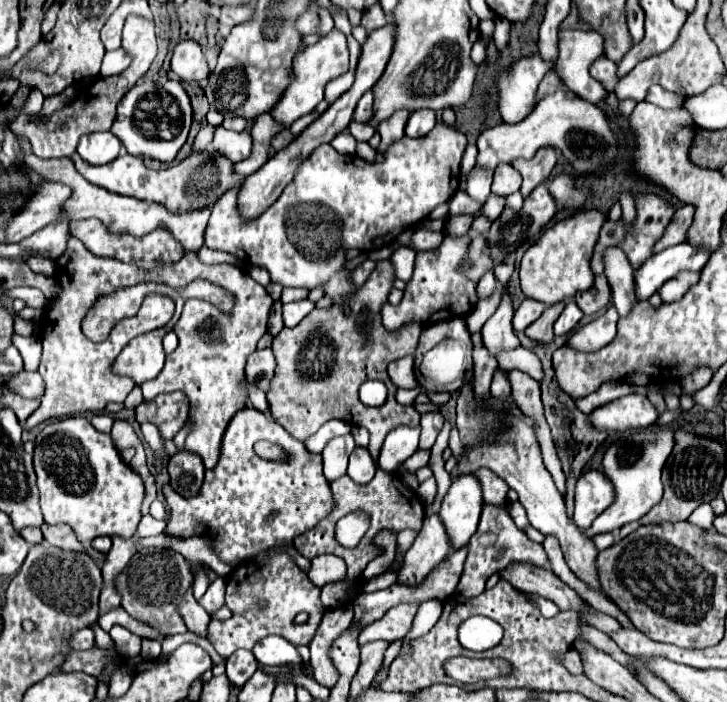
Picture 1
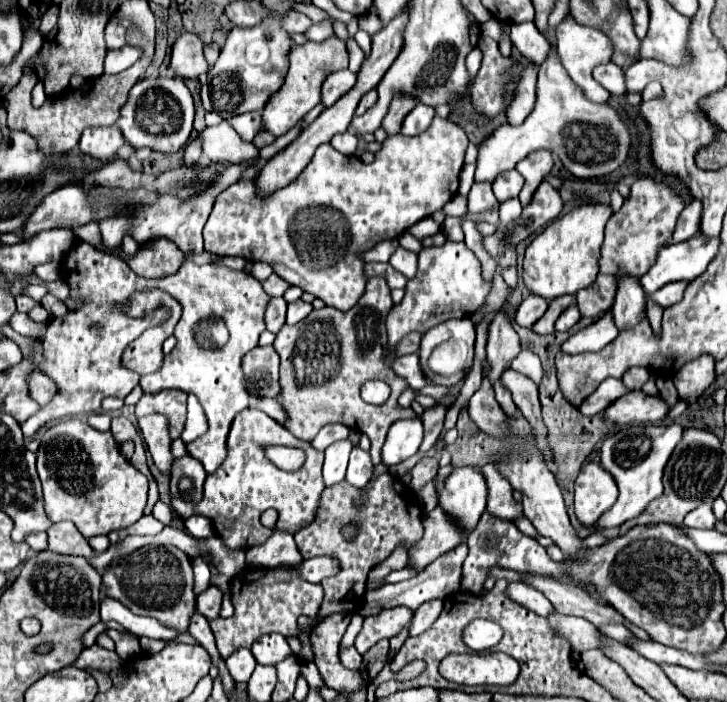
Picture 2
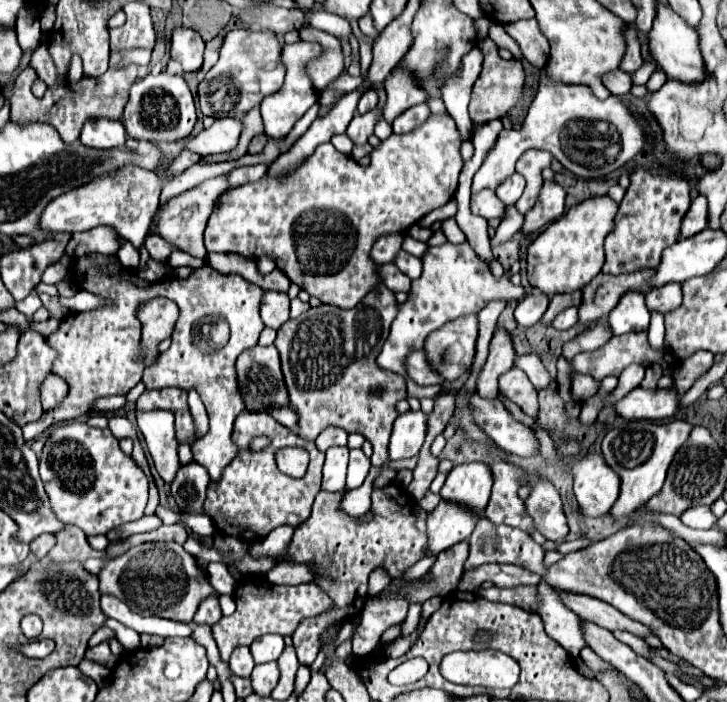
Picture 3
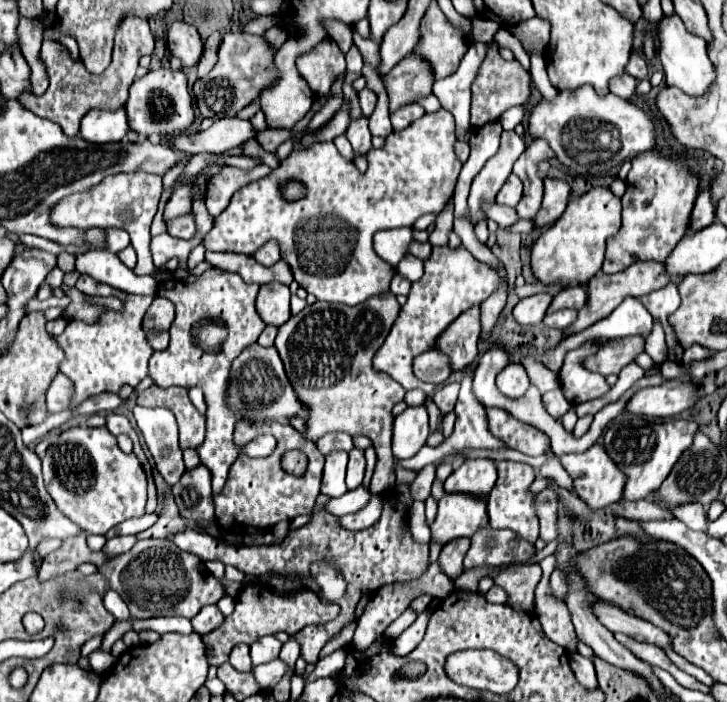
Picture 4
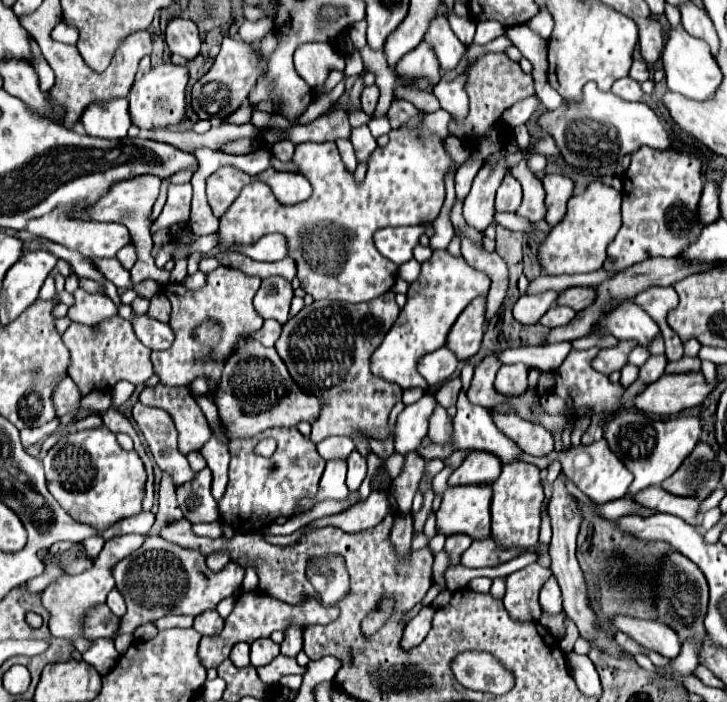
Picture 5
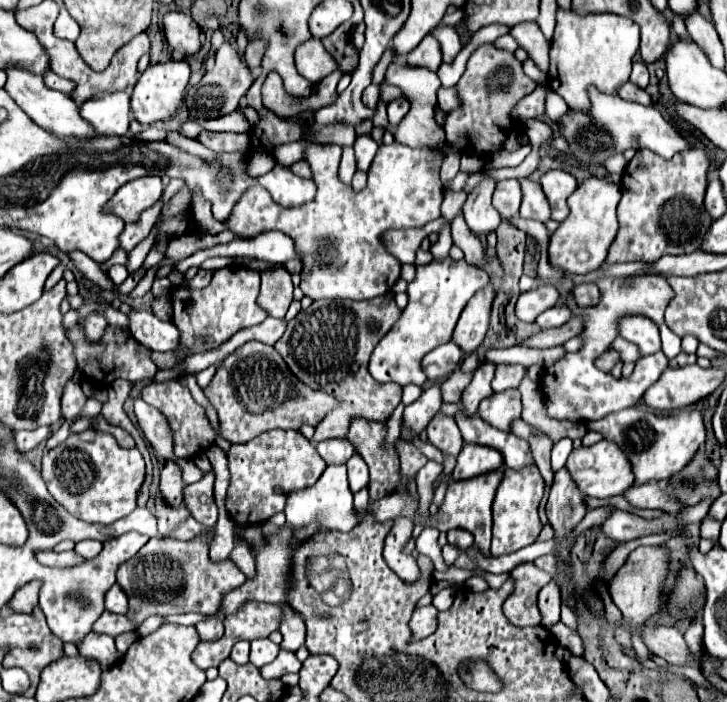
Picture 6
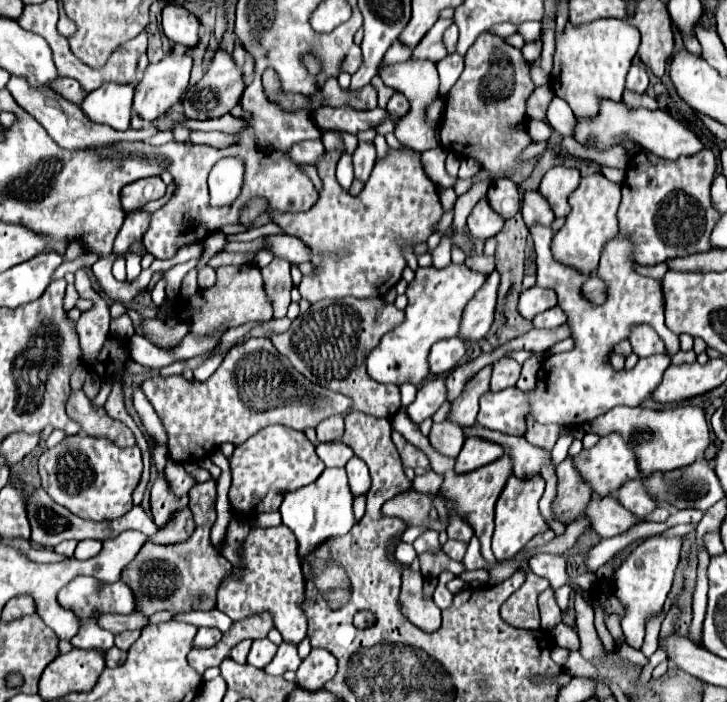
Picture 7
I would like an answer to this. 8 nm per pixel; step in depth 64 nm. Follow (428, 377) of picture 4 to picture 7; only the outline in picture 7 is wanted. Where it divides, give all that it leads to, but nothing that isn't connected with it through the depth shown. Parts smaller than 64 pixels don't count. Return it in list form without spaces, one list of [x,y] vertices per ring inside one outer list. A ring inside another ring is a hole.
[[[454,336],[452,340],[440,340],[440,344],[434,344],[428,354],[430,374],[442,376],[452,372],[462,362],[464,354],[466,354],[466,346],[458,336]]]

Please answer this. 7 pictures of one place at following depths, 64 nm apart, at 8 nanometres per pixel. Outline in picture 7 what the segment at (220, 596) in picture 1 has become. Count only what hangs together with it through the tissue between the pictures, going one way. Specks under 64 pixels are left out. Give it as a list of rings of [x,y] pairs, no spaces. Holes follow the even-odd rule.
[[[198,628],[198,634],[194,638],[194,646],[198,648],[208,648],[216,644],[222,638],[222,632],[218,628]]]

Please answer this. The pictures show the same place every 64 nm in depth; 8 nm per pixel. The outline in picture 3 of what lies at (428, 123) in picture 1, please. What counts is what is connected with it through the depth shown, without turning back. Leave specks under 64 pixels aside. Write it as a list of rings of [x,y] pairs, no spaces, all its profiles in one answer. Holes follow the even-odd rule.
[[[418,104],[418,106],[412,106],[408,108],[408,112],[402,112],[396,120],[394,120],[394,132],[396,134],[406,134],[406,132],[412,132],[414,128],[422,126],[424,120],[428,120],[430,116],[430,108],[428,104]]]

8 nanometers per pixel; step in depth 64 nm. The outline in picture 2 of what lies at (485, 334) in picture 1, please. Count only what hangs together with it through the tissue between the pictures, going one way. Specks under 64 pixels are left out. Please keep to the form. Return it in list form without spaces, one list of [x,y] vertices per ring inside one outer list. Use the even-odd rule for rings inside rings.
[[[502,308],[488,324],[486,354],[492,366],[488,374],[492,382],[501,377],[518,352],[520,352],[520,338],[510,324],[510,316]]]

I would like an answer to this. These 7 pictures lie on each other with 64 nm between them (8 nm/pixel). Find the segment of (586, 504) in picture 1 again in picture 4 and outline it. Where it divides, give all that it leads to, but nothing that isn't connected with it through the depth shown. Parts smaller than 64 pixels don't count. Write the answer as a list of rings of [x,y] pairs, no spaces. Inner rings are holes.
[[[594,444],[592,448],[588,448],[582,454],[560,456],[560,462],[566,468],[566,472],[572,476],[576,494],[588,504],[590,510],[602,510],[620,500],[622,490],[624,490],[624,474],[616,468],[616,464],[612,464],[608,454],[604,452],[604,446]]]

